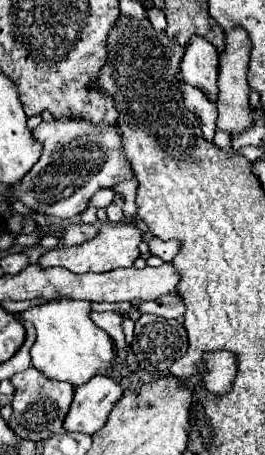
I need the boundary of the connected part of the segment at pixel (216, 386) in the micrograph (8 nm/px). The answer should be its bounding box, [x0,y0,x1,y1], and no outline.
[204,352,236,396]

